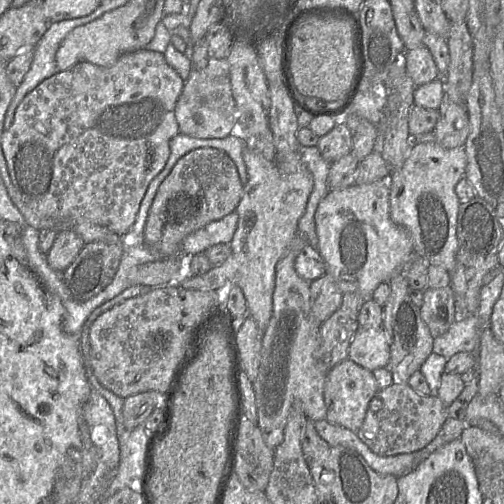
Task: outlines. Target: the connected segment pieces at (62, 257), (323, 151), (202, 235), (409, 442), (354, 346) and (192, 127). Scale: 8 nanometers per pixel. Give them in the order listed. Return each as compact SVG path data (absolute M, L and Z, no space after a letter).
M72 229L59 231L47 254L49 267L64 272L84 245L82 238Z
M336 119L331 131L319 137L318 150L325 161L332 164L352 150L352 134L347 124Z
M235 211L220 220L210 222L183 239L179 254L195 255L217 244L230 244L237 222L238 215Z
M395 380L390 386L378 389L369 404L364 422L357 433L359 438L380 456L412 453L424 448L437 436L446 418L446 408L447 406L436 393L423 395L413 390L407 382Z
M383 326L359 327L351 341L348 357L371 372L388 367L390 346Z
M209 57L208 65L205 68L192 67L176 102L175 118L178 123L179 133L184 135L202 139L225 138L230 135L238 120L238 110L232 94L226 59Z

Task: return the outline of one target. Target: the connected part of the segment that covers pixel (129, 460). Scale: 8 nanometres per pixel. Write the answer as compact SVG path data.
M99 381L98 388L96 390L107 400L113 410L120 445L119 465L116 471L114 472L112 479L109 481L109 485L103 497L107 498L123 488L131 488L135 491L140 490L142 480L144 479L148 471L150 451L149 449L151 443L151 434L153 432L146 431L143 425L136 427L132 431L128 431L123 423L122 408L124 399L114 394L110 390L106 389Z

